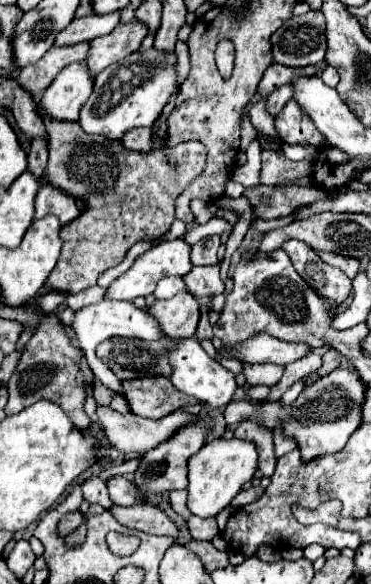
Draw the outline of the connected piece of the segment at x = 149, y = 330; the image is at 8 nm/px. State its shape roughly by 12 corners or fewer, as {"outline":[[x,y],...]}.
{"outline":[[111,299],[75,311],[75,333],[95,376],[123,395],[96,356],[109,337],[165,337],[147,309]]}

